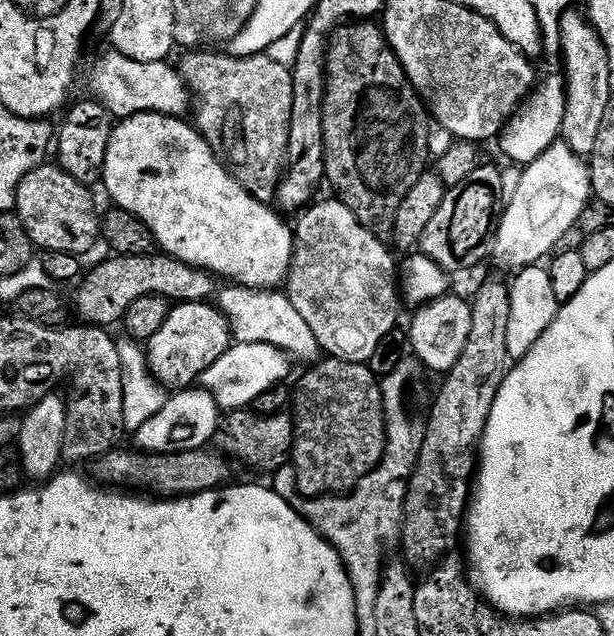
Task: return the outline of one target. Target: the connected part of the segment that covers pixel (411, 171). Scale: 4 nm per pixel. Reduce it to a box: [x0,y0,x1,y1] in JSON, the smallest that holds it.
[323,21,427,237]

